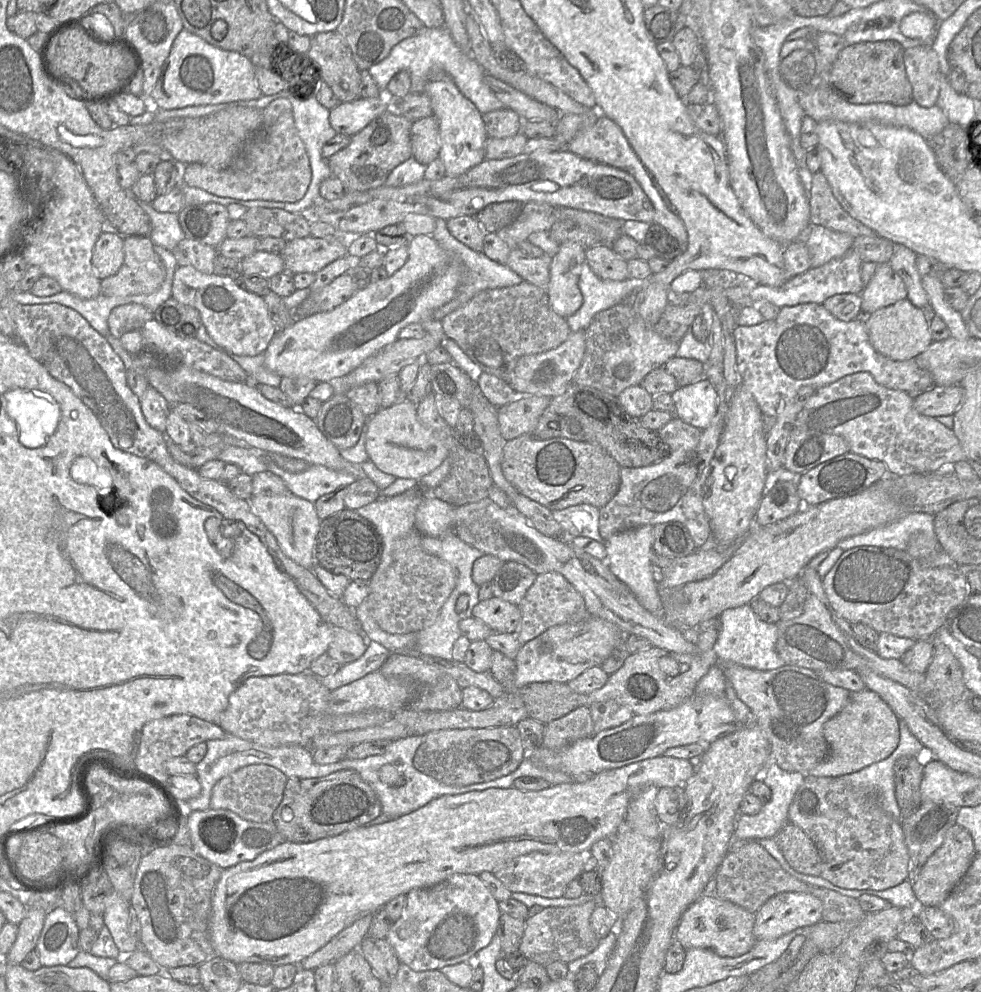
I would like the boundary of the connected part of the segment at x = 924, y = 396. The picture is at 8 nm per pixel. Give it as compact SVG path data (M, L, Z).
M959 384L934 385L923 393L912 395L914 409L925 416L953 414L961 405L964 391Z

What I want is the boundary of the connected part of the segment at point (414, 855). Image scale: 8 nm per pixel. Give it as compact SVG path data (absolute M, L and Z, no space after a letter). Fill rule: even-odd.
M659 756L621 768L604 770L593 775L591 779L585 783L573 782L551 785L547 789L540 791L521 791L515 787L511 787L507 789L489 788L483 791L471 791L458 795L444 795L430 801L428 804L410 814L382 824L372 826L365 825L343 832L337 836L322 838L309 843L283 842L270 850L262 852L251 861L240 862L222 871L221 877L213 890L211 898L211 914L209 918L209 938L214 950L214 955L218 955L235 964L254 962L269 964L271 966L286 964L298 965L303 959L322 948L343 929L366 915L374 915L382 909L388 901L400 894L406 895L413 889L432 887L456 873L479 875L485 871L493 872L500 869L514 858L531 852L543 852L547 854L589 853L591 846L595 842L605 838L612 839L620 825L625 821L625 815L630 801L644 787L649 785L658 788L683 786L693 774L694 768L689 760Z

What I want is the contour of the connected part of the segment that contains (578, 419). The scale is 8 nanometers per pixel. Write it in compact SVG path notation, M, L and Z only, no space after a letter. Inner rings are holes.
M570 383L562 394L550 399L532 436L540 440L560 437L598 445L621 467L650 466L669 455L669 447L657 431L645 428L640 418L630 415L616 397L574 383Z

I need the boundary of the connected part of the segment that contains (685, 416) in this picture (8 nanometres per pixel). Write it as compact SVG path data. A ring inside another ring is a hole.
M705 376L679 387L671 396L675 405L674 416L691 426L706 428L715 416L717 394Z

